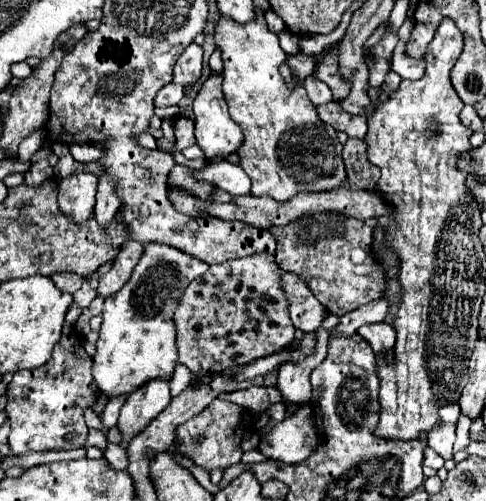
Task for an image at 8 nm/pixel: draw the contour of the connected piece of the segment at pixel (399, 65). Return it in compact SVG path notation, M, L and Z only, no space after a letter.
M400 40L394 56L392 56L392 70L396 74L400 74L406 80L418 80L422 78L422 74L426 72L426 62L424 60L414 60L414 58L406 58L404 56L404 44L406 40Z

